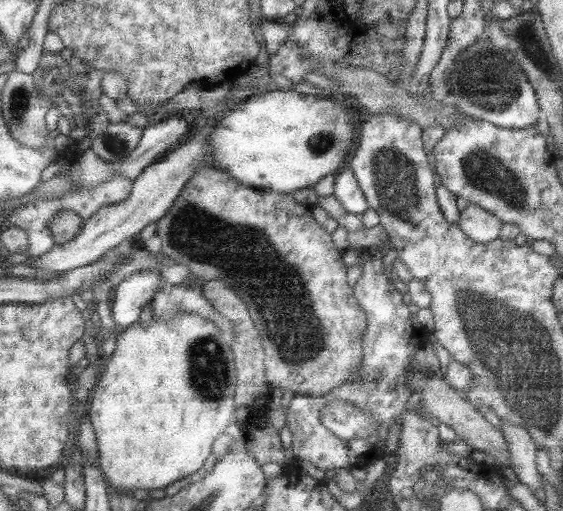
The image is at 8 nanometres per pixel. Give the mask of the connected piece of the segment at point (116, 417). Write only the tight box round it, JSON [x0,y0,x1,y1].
[88,312,236,495]

